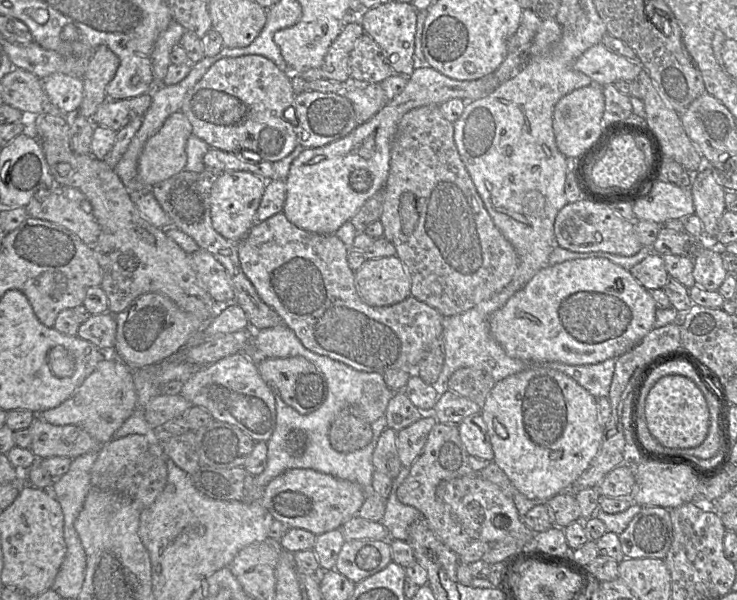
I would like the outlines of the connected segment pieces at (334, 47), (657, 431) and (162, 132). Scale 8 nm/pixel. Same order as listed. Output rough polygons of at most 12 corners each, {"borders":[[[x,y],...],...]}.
{"borders":[[[349,20],[328,48],[324,79],[351,83],[348,61],[364,29]],[[667,375],[646,398],[652,438],[695,448],[708,434],[706,398]],[[171,114],[143,147],[138,183],[151,188],[181,173],[192,126]]]}

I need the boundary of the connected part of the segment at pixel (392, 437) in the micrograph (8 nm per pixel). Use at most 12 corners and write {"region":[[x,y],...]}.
{"region":[[386,427],[373,452],[374,469],[391,479],[402,467],[397,431]]}

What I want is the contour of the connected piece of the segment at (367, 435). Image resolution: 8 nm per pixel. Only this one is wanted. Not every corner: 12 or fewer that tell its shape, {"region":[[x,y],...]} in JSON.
{"region":[[355,404],[340,410],[330,444],[353,452],[370,443],[372,425]]}

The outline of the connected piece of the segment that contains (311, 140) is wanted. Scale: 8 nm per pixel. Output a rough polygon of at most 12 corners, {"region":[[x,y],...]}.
{"region":[[303,91],[293,107],[298,144],[324,146],[358,126],[339,93]]}

